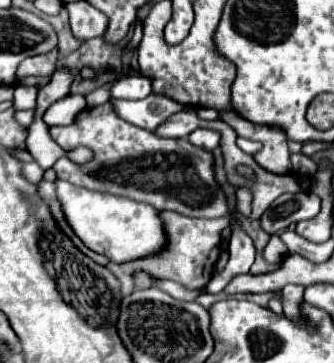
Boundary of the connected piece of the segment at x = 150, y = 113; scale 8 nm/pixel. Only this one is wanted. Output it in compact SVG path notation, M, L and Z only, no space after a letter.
M150 94L144 100L136 100L136 102L110 98L110 104L114 106L116 114L122 120L126 120L134 126L146 128L146 130L154 130L158 126L158 122L164 122L164 118L168 118L184 108L178 102L172 102L164 96L154 96L154 94Z

